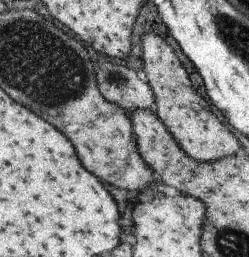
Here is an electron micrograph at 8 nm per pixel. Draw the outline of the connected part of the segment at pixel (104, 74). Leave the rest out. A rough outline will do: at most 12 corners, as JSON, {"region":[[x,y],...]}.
{"region":[[103,62],[101,96],[125,113],[151,108],[152,90],[133,70]]}

